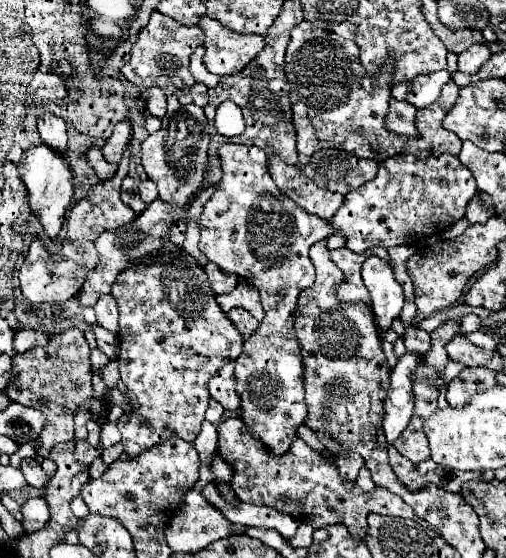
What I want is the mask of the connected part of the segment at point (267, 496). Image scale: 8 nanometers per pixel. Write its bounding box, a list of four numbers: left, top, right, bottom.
[218,417,420,541]

